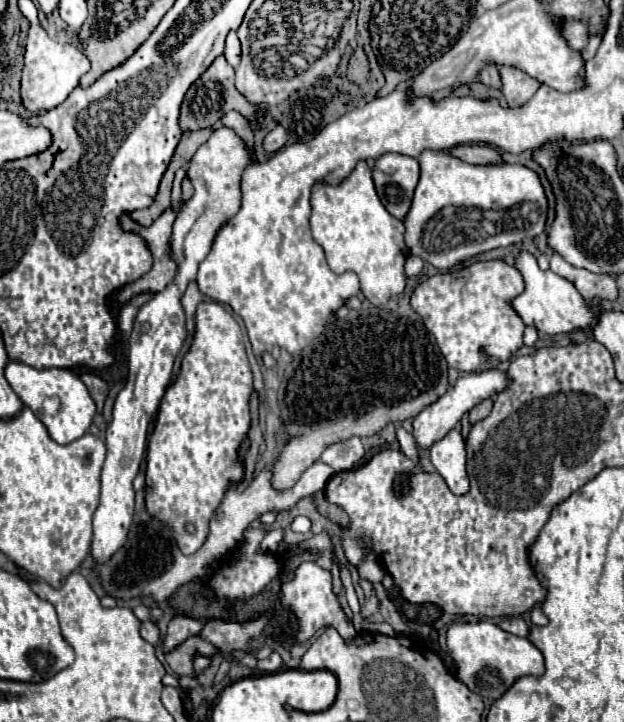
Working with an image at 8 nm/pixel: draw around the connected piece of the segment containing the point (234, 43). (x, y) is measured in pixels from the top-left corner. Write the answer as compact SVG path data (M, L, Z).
M230 31L230 33L228 33L224 57L226 57L226 61L228 61L232 67L238 67L238 63L240 63L240 41L238 41L238 37L236 37L236 31Z

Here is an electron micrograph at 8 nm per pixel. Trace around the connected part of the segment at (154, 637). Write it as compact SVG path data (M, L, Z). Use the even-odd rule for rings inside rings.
M146 621L146 623L142 623L142 629L140 629L140 635L148 641L148 643L152 643L154 647L160 643L160 629L154 625L154 623L150 623L150 621Z

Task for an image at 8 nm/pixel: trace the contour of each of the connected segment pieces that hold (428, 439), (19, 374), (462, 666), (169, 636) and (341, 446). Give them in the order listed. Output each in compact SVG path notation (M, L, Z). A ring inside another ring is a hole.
M488 369L488 371L480 371L480 373L470 373L470 375L464 375L456 381L454 387L450 387L446 391L446 395L442 395L434 405L426 407L422 413L418 413L414 417L414 423L412 423L412 437L416 441L416 445L420 449L430 449L436 441L444 439L448 435L450 429L456 427L456 423L462 419L462 415L466 411L470 411L474 405L478 405L480 401L492 397L494 393L500 393L502 389L506 389L506 373L500 371L500 369Z
M10 361L6 365L6 379L8 379L10 387L14 389L14 393L22 399L24 407L32 409L38 415L38 419L46 425L48 435L56 443L60 443L60 445L72 443L72 441L80 439L90 429L92 417L96 413L96 405L94 405L94 401L86 389L86 385L80 381L80 377L74 371L68 371L68 369L34 369L30 365Z
M494 621L454 623L448 629L448 649L458 669L456 677L470 691L488 699L502 697L520 677L540 677L544 673L544 657L540 649L530 639L502 631Z
M182 613L174 615L168 623L168 631L166 631L166 639L164 639L164 651L170 651L172 647L182 643L190 635L198 635L202 631L202 625L204 623L188 617L188 615L182 615Z
M352 437L350 441L344 441L344 443L336 443L336 445L330 445L320 461L324 461L326 465L330 465L336 473L338 471L350 471L356 467L356 463L364 457L364 447L360 443L358 437Z

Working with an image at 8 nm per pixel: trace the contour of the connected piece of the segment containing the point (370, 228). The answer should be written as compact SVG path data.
M364 161L358 163L352 175L338 187L316 185L312 189L310 227L314 239L326 253L330 269L334 273L354 271L360 279L364 297L372 305L382 307L390 301L390 297L404 291L404 261L408 253L404 243L404 223L392 217L380 203L372 183L372 173Z

